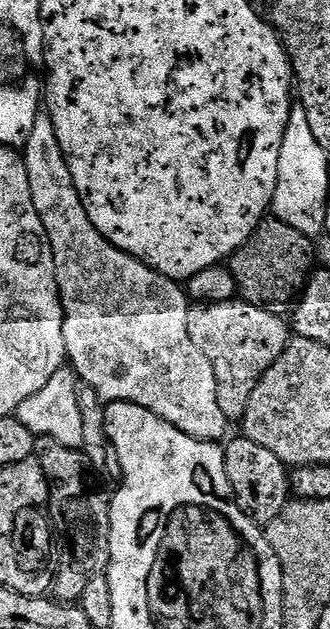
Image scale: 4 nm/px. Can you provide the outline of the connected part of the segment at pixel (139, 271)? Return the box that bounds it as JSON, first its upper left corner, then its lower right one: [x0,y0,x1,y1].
[21,112,228,442]

